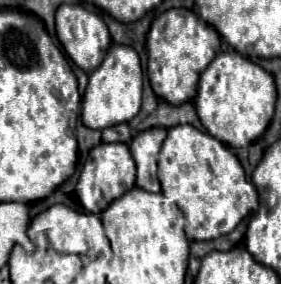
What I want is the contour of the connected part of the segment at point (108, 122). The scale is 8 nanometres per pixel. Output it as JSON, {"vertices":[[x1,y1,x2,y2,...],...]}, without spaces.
{"vertices":[[112,45,102,65,90,73,88,87,82,99,82,123,90,129,114,127,128,123,142,104,142,67,138,53,128,45]]}

